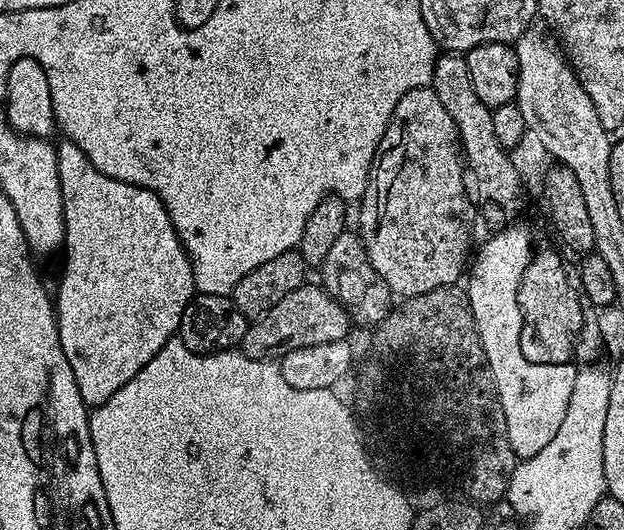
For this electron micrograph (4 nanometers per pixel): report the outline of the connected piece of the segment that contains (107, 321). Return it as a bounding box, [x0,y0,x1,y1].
[60,171,198,399]

